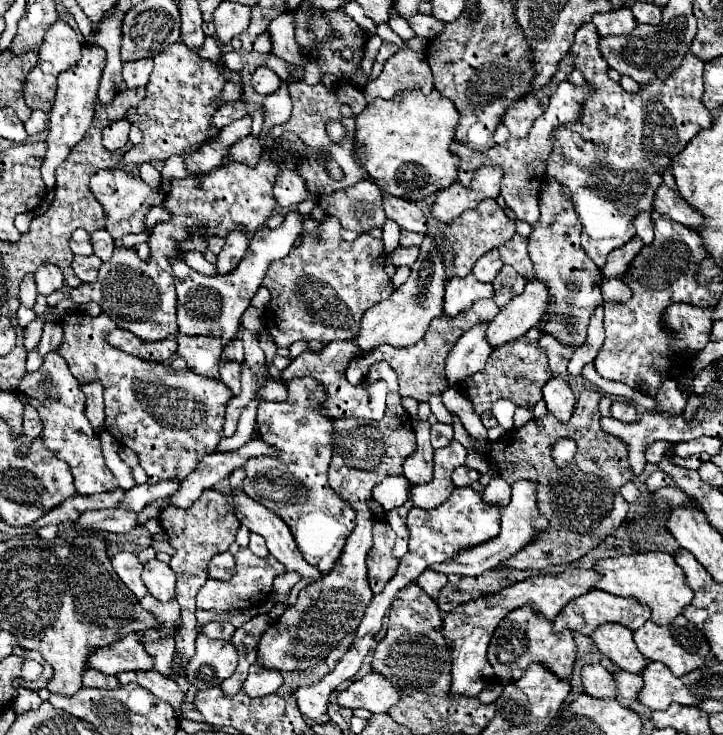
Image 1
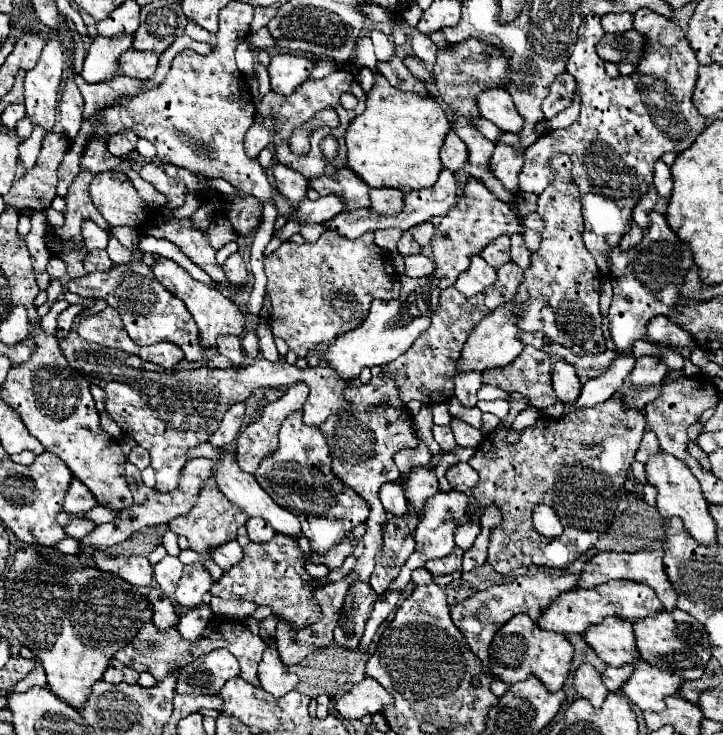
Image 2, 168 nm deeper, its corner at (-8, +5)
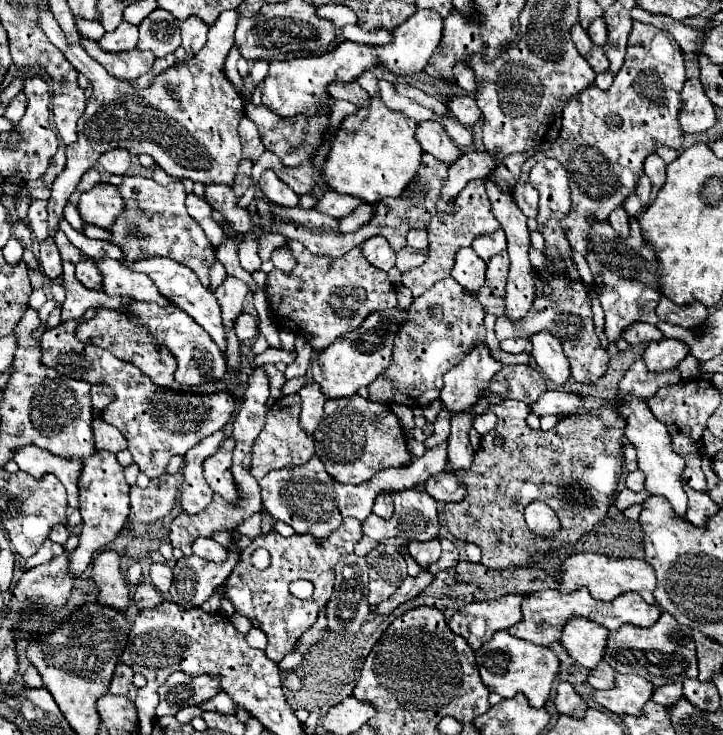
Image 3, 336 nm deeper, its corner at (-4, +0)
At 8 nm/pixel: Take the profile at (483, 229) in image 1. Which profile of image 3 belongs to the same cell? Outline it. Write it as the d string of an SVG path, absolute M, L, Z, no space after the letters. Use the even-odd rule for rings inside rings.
M474 179L470 181L462 193L454 199L454 211L452 213L436 213L428 225L428 239L430 247L426 253L426 263L420 265L418 269L412 269L402 275L402 285L412 291L414 297L422 295L428 291L436 281L450 277L450 271L454 267L454 255L462 247L470 247L472 241L478 235L494 233L500 229L498 219L492 215L492 207L488 203L488 195L484 191L484 179Z

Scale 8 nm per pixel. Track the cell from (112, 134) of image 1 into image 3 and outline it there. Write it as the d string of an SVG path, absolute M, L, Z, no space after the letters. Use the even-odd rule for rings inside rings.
M112 149L112 151L106 151L104 155L100 155L98 161L102 163L102 167L108 173L126 175L126 169L130 165L130 153L126 149Z

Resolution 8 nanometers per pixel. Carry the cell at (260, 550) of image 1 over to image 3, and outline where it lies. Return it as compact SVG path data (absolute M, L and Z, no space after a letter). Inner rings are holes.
M256 513L256 515L252 515L252 517L248 517L248 519L244 519L244 523L238 527L238 533L240 535L246 535L246 537L250 537L250 539L256 539L256 537L260 537L260 521L262 521L262 517Z

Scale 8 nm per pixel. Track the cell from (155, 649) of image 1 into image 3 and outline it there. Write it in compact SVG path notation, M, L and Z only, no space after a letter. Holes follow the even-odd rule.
M140 583L136 587L136 593L134 593L134 603L140 611L144 609L154 609L158 607L162 601L162 595L156 591L154 585L148 585L148 583Z

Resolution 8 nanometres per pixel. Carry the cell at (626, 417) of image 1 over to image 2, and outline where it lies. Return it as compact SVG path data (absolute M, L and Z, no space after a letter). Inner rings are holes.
M642 356L636 360L636 366L630 374L632 386L650 386L650 384L660 384L662 378L666 376L668 368L658 356Z

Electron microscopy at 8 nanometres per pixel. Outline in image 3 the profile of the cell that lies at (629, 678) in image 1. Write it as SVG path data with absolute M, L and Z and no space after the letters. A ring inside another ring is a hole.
M602 661L600 667L588 673L588 683L594 689L608 689L608 687L614 687L614 677L616 677L616 671L606 661Z

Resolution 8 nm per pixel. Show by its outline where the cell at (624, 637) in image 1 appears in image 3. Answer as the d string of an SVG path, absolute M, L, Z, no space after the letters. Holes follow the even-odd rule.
M570 619L564 627L562 645L572 655L572 659L586 669L598 667L608 645L610 631L590 623L588 619Z

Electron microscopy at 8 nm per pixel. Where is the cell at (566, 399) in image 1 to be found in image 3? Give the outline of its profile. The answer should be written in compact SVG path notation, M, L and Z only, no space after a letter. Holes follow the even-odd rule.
M550 333L532 335L532 357L544 375L556 385L566 385L570 379L570 365L560 347L560 341Z

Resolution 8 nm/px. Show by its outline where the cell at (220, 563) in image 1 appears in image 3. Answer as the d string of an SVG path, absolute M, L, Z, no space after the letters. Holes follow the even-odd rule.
M200 537L196 539L196 543L192 543L192 551L194 555L206 559L206 561L212 561L212 563L224 563L230 555L230 549L216 543L214 539L210 537Z

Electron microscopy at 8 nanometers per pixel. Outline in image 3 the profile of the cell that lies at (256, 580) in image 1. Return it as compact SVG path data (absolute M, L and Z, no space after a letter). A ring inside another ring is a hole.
M346 519L338 531L330 535L328 541L316 543L312 535L292 535L292 537L282 537L278 531L270 531L266 535L260 535L260 539L254 539L244 551L240 551L240 561L232 569L228 581L226 581L226 597L234 605L236 613L246 615L254 627L260 627L266 637L268 637L268 647L266 655L272 661L282 661L292 649L296 639L308 631L316 617L318 611L328 603L332 589L334 589L334 567L342 555L352 553L354 545L362 539L362 525L356 519ZM264 547L272 555L272 563L268 569L258 571L250 563L250 555L254 549ZM296 579L308 579L314 583L314 595L306 601L296 599L290 591L288 585Z

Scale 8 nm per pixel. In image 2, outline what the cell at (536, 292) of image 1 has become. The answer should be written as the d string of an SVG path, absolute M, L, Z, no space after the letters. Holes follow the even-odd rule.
M504 304L498 310L490 312L480 324L476 324L476 328L472 330L472 334L468 336L468 342L462 348L462 354L456 362L456 370L458 372L486 372L490 368L504 368L508 364L514 362L514 358L522 352L524 344L518 342L516 334L518 334L518 326L516 326L516 314L514 308Z

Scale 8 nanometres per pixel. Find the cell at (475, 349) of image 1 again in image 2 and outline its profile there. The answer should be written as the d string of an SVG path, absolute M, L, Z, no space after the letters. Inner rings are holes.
M456 372L454 374L454 398L458 398L458 402L466 408L470 406L476 406L478 398L476 398L476 392L480 390L482 386L482 374L480 372Z

